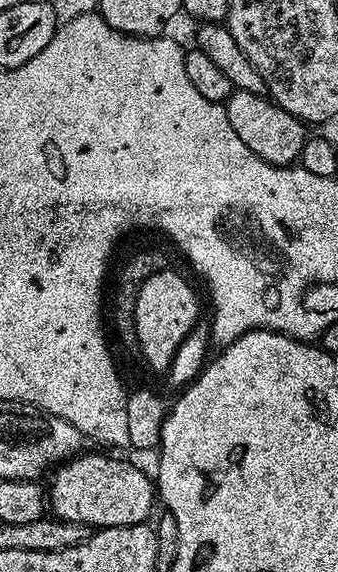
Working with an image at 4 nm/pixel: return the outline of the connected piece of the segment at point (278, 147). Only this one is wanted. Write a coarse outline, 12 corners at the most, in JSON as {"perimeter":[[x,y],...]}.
{"perimeter":[[234,90],[233,131],[270,165],[298,162],[308,126],[266,96]]}

